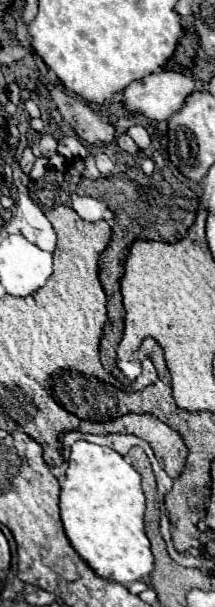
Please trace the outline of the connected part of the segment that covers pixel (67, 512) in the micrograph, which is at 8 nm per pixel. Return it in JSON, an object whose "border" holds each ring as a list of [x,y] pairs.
{"border":[[[76,441],[72,445],[66,481],[60,491],[60,517],[70,545],[98,577],[128,585],[152,573],[154,557],[150,551],[150,541],[144,533],[144,493],[140,489],[140,473],[114,449],[88,441]]]}

